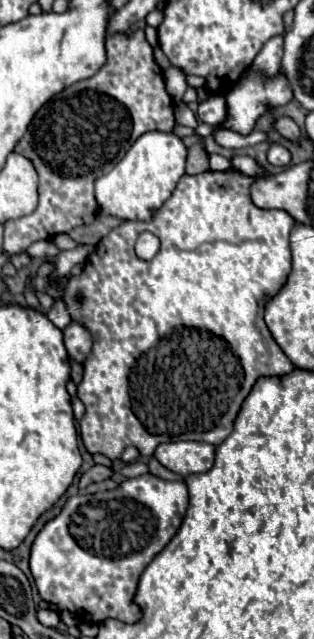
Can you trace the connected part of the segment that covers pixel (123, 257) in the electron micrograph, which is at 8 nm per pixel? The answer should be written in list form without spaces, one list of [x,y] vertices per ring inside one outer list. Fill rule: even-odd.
[[[236,168],[226,170],[226,172],[206,170],[206,172],[194,174],[194,176],[184,174],[180,178],[176,190],[172,192],[170,200],[154,214],[154,218],[150,222],[122,222],[108,236],[104,236],[98,242],[96,250],[88,256],[88,260],[84,264],[84,272],[80,276],[70,276],[68,282],[62,286],[60,280],[56,280],[56,284],[52,282],[52,272],[56,268],[52,262],[44,262],[38,268],[38,274],[34,280],[36,290],[46,292],[52,298],[64,300],[64,304],[70,312],[70,318],[76,320],[78,324],[82,324],[92,334],[92,340],[94,340],[92,354],[88,356],[88,362],[84,362],[84,378],[78,384],[78,398],[86,406],[86,414],[80,420],[80,436],[82,436],[82,442],[84,442],[88,454],[104,454],[110,460],[118,460],[126,446],[136,446],[142,456],[152,456],[160,442],[178,442],[178,440],[196,440],[196,442],[208,442],[212,446],[218,446],[232,432],[234,418],[238,416],[240,406],[242,406],[244,398],[250,394],[254,382],[260,376],[284,376],[284,374],[292,372],[292,368],[294,368],[292,362],[282,352],[282,348],[276,344],[276,340],[272,338],[272,334],[264,322],[264,306],[266,306],[268,298],[272,298],[272,294],[276,294],[276,290],[280,290],[280,286],[284,286],[284,278],[288,276],[288,270],[290,270],[290,240],[288,238],[290,238],[290,230],[296,224],[296,220],[284,210],[258,208],[250,198],[250,186],[254,180],[256,180],[254,176],[246,176]],[[144,230],[148,230],[160,238],[160,250],[152,260],[138,260],[138,256],[134,252],[136,238]],[[76,294],[82,294],[84,302],[76,302]]]

